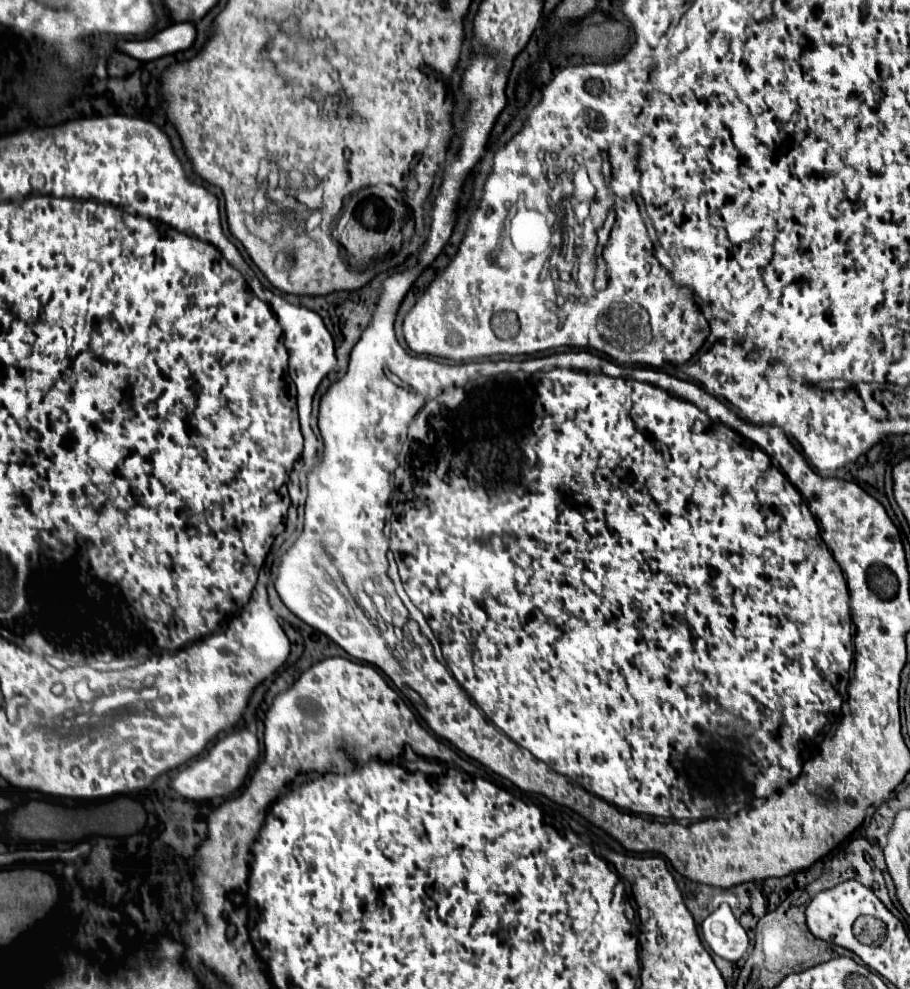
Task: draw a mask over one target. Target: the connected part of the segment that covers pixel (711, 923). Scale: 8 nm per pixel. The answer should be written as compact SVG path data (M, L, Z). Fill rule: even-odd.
M722 904L702 922L702 934L712 952L730 962L738 962L750 944L746 930L734 918L728 904Z

